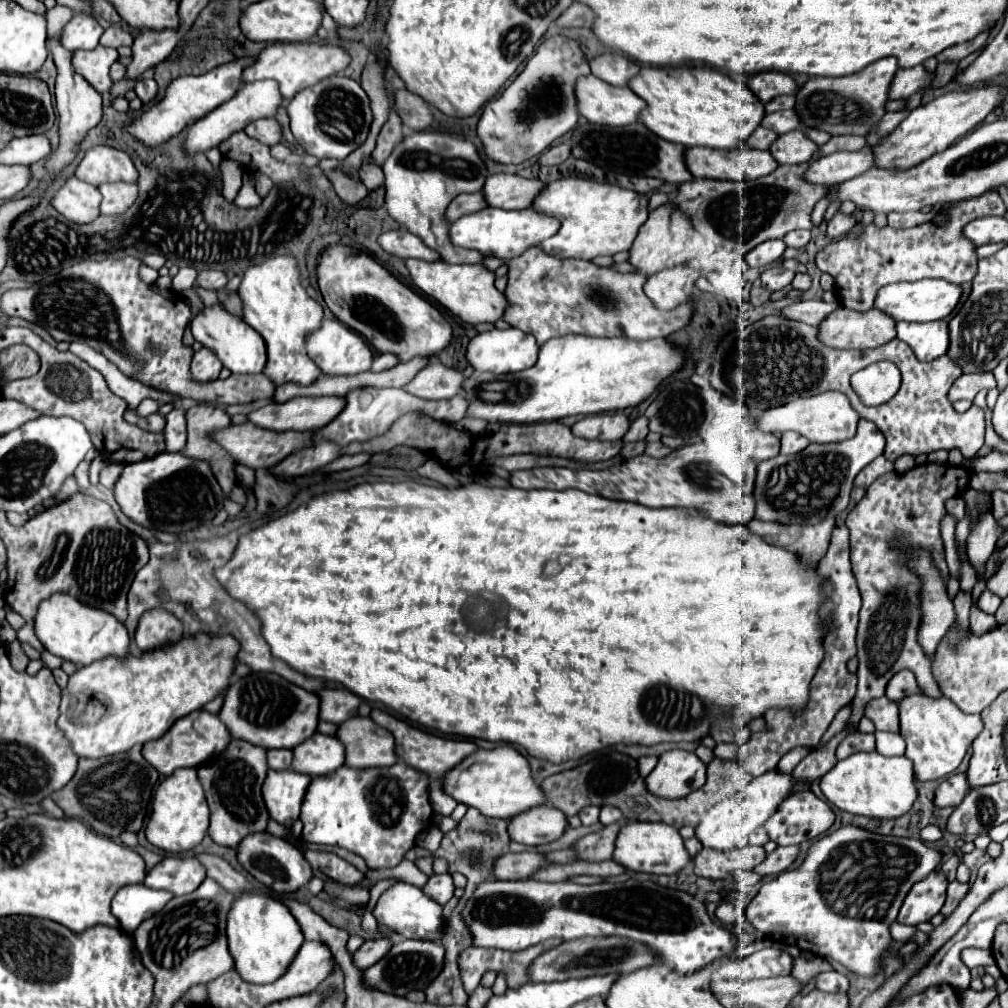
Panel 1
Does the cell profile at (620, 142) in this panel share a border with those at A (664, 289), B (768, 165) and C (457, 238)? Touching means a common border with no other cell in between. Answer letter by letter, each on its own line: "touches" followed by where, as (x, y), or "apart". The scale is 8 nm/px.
A: apart
B: touches (686, 164)
C: apart

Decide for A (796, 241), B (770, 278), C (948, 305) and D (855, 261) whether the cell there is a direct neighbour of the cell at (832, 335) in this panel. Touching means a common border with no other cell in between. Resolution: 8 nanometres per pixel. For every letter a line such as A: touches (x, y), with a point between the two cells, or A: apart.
A: apart
B: apart
C: touches (885, 313)
D: touches (854, 309)

